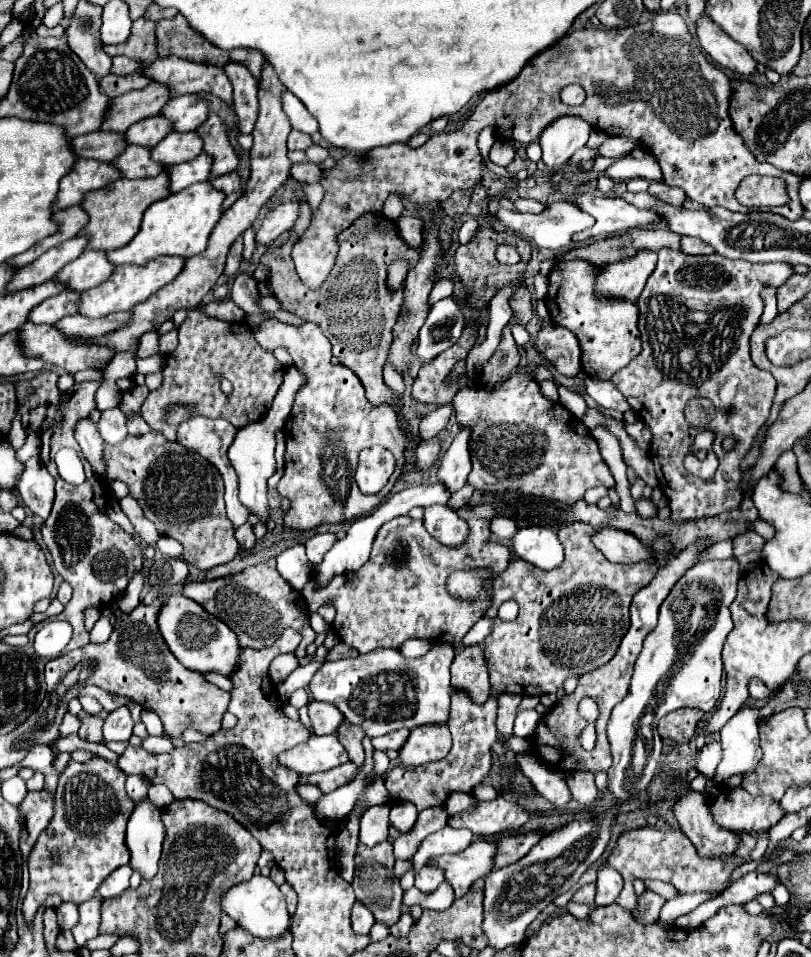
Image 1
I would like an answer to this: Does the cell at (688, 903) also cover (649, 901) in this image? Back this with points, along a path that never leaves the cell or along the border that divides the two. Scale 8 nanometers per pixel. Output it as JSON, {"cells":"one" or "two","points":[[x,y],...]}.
{"cells":"two","points":[[657,923],[660,915],[660,910],[662,909],[662,906],[664,906],[665,900]]}

